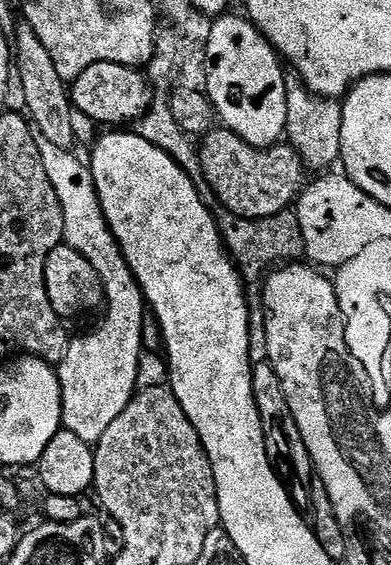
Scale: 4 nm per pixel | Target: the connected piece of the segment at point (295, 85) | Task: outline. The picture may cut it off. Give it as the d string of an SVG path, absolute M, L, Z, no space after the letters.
M291 73L285 81L287 90L287 130L286 142L303 159L304 168L323 173L340 162L341 153L341 117L343 105L340 100L326 99L313 93L303 84L298 75Z

